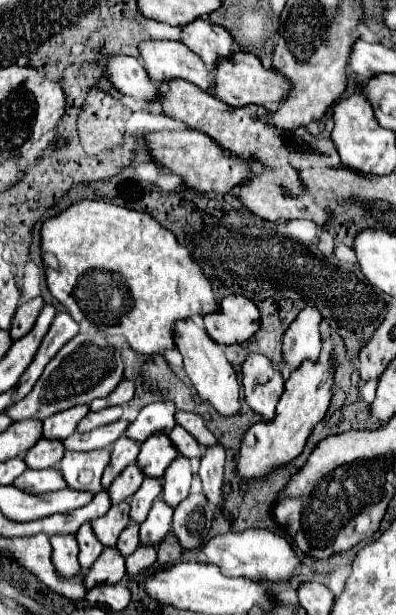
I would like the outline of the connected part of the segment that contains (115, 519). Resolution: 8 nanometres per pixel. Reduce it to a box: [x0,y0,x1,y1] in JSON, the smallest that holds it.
[92,503,130,547]

